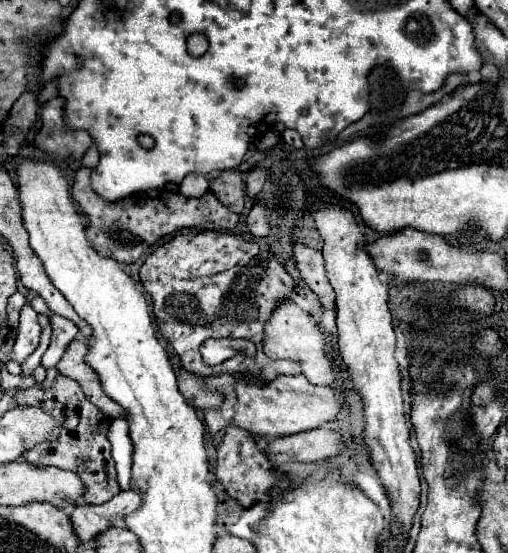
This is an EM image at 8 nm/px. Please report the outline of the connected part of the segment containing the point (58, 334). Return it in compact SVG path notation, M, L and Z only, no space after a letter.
M53 315L53 317L51 317L51 327L53 327L51 343L49 343L49 347L47 347L47 351L45 351L43 359L41 359L41 367L45 367L45 369L55 367L55 365L61 361L67 345L69 345L69 343L75 339L75 335L79 333L79 329L75 327L75 323L71 323L71 321L65 319L65 317L59 317L59 315Z

